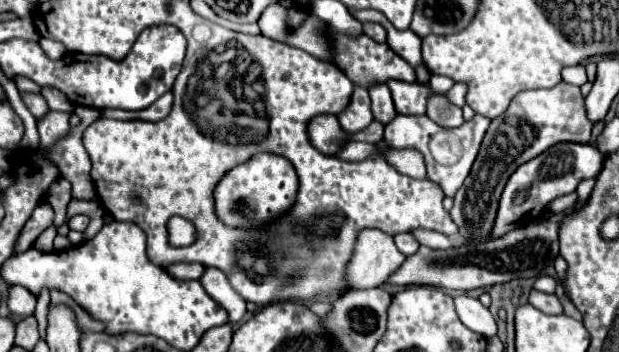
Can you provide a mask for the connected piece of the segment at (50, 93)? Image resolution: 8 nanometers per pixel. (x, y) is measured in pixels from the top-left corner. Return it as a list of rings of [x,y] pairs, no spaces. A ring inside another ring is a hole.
[[[41,87],[41,95],[49,103],[49,109],[55,109],[55,111],[69,111],[71,109],[71,103],[67,101],[67,97],[63,97],[63,93],[59,93],[59,89],[43,89]]]

